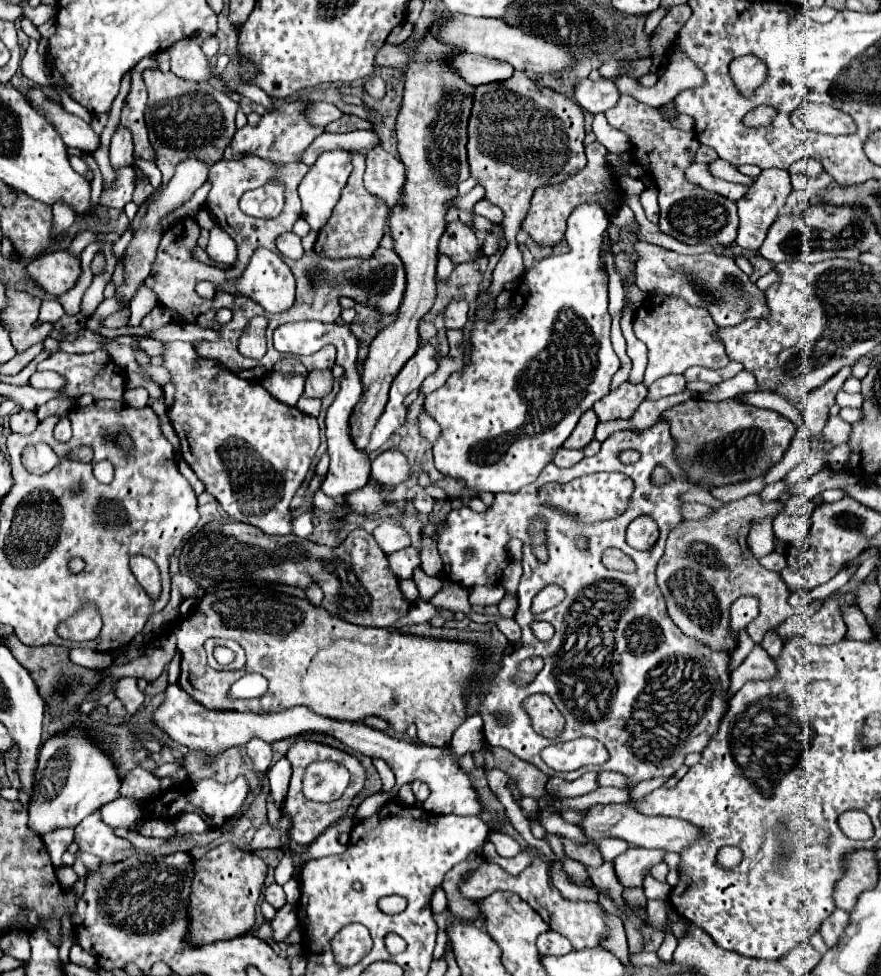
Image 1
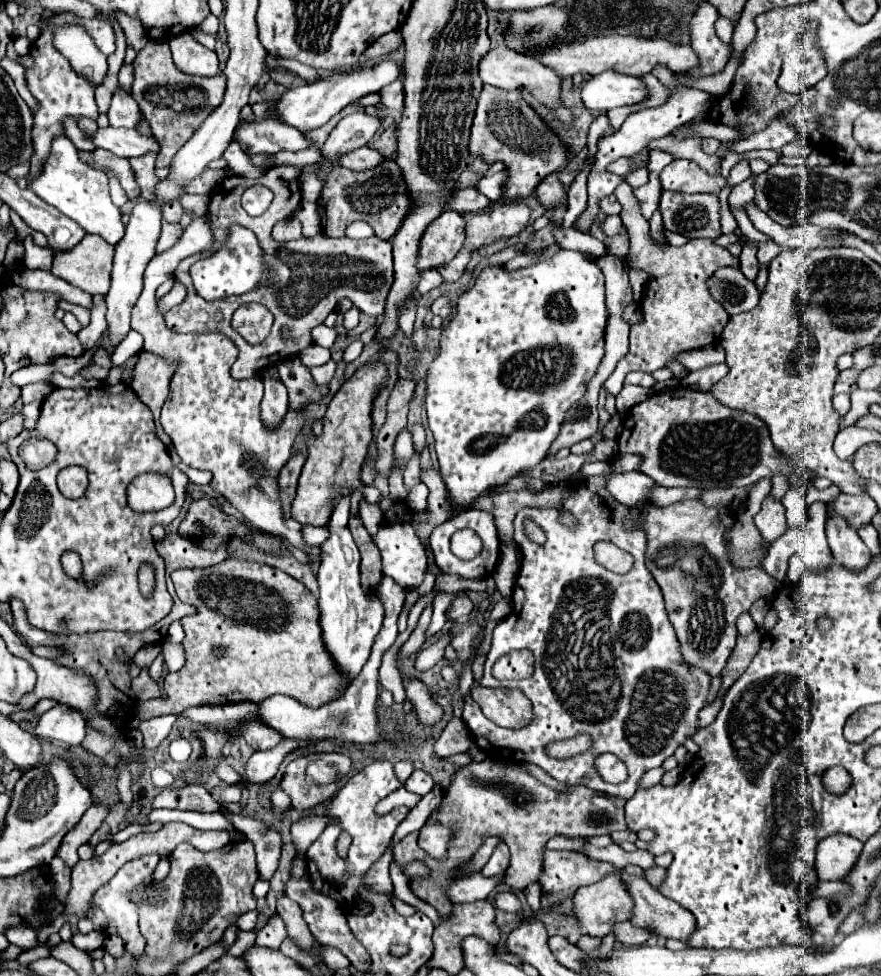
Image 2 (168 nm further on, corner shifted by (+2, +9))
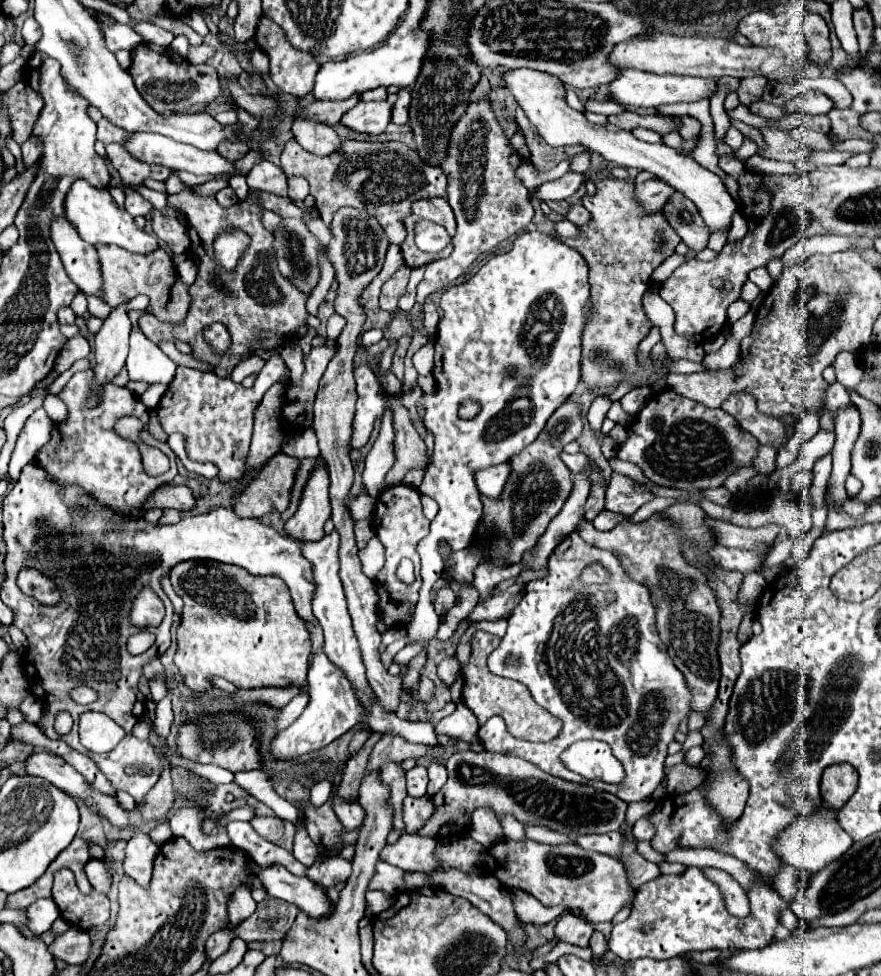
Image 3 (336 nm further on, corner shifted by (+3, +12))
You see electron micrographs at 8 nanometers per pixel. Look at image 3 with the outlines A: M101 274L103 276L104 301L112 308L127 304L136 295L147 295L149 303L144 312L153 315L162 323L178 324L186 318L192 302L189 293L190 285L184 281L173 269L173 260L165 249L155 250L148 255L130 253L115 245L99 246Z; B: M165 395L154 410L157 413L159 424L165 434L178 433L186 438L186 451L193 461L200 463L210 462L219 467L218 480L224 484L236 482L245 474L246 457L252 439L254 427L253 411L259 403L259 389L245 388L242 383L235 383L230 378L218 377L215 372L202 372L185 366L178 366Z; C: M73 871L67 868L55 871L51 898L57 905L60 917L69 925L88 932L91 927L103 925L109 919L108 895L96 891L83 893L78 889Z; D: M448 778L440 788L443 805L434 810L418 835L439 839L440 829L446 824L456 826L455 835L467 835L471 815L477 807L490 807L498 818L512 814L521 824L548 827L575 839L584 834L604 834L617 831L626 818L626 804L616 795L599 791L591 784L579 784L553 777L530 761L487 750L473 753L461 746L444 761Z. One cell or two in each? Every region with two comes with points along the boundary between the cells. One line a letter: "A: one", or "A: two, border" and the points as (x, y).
A: one
B: one
C: one
D: one

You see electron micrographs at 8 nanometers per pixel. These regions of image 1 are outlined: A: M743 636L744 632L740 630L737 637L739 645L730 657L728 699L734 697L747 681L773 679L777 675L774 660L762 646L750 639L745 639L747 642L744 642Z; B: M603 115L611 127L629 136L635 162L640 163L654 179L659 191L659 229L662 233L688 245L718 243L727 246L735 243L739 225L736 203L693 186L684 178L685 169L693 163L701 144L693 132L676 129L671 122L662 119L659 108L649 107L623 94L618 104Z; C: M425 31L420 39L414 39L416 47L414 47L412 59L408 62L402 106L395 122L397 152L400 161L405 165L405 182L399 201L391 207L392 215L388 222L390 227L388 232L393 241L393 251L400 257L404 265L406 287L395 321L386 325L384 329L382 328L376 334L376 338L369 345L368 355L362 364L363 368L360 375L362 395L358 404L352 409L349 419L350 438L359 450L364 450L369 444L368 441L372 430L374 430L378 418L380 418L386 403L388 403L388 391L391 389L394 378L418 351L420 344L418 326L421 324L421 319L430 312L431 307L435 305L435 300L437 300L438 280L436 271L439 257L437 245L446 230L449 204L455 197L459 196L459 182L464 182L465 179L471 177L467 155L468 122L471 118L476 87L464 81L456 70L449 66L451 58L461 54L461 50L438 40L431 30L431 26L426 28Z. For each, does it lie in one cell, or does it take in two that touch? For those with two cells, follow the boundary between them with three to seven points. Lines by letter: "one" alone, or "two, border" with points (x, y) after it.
A: two, border (756, 644), (744, 659), (730, 674)
B: one
C: one

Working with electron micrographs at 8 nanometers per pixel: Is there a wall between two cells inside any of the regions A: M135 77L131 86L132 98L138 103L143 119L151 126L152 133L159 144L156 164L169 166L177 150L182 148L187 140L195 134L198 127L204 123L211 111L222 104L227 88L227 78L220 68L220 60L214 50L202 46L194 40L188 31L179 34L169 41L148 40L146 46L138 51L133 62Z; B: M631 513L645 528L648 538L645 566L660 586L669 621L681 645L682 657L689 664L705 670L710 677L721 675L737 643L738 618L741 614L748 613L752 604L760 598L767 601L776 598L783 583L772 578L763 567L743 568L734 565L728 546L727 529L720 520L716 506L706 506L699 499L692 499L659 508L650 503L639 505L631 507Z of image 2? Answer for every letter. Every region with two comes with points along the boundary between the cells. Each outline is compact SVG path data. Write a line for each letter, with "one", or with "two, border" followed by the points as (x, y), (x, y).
A: two, border (169, 41), (172, 61), (181, 71), (189, 75), (202, 76), (222, 73)
B: one

